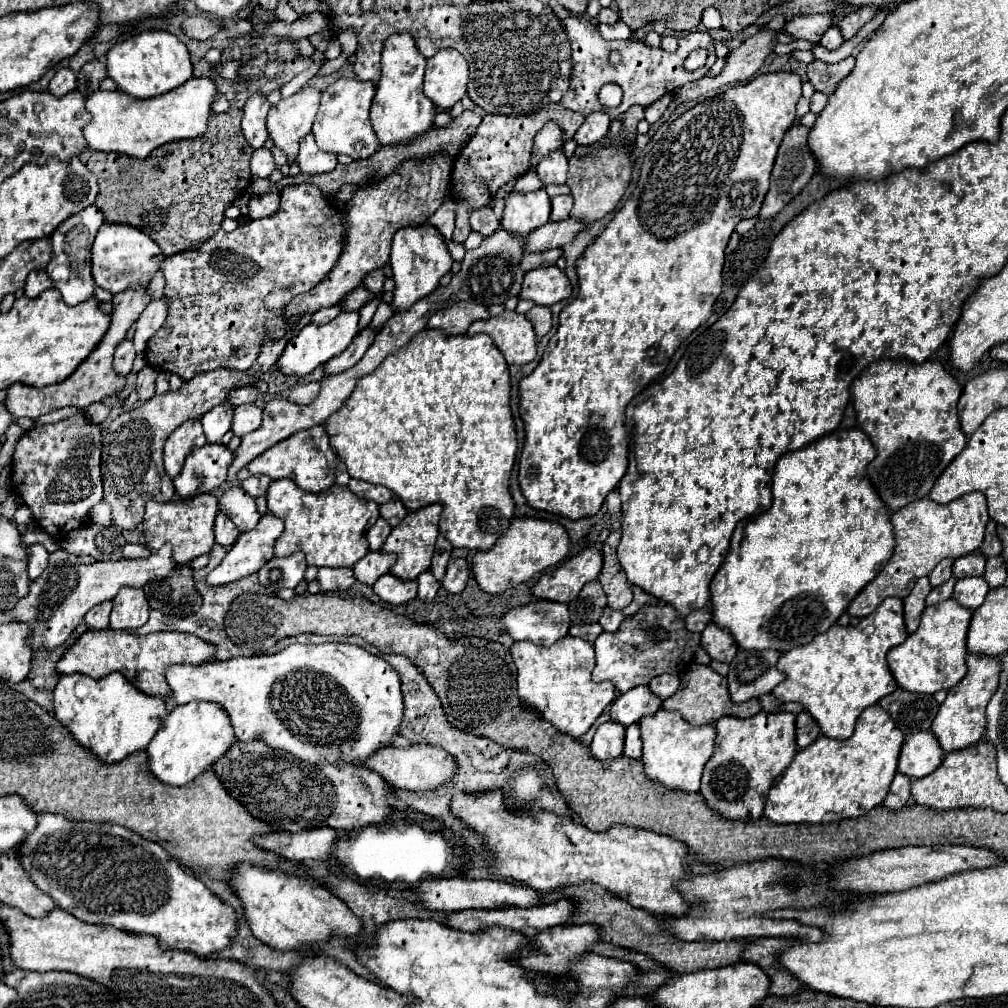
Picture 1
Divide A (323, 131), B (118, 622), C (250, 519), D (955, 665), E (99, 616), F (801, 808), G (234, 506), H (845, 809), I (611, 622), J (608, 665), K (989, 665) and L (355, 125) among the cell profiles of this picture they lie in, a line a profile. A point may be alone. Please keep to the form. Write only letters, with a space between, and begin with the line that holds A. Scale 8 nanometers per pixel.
A L
B
C G
D
E
F H
I
J
K

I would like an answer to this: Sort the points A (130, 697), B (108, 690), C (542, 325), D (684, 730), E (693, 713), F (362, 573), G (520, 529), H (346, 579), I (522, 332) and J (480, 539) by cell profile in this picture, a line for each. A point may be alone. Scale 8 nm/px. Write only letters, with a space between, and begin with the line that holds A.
A B
C
D
E
F
G
H
I
J

